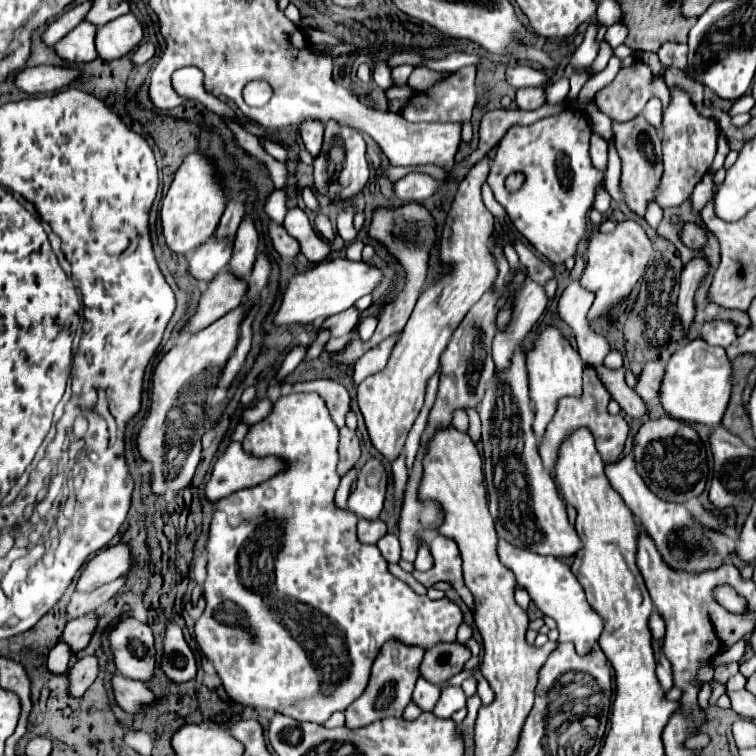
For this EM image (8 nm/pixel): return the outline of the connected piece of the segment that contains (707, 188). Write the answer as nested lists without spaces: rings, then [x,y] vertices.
[[[710,171],[706,173],[706,177],[694,187],[694,191],[692,191],[692,195],[690,195],[690,205],[692,205],[692,211],[696,213],[696,215],[700,215],[702,213],[702,209],[710,203],[710,199],[712,199],[712,175],[710,175]]]

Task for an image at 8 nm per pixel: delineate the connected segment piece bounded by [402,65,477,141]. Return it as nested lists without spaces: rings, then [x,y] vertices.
[[[470,65],[458,69],[452,77],[448,77],[446,81],[438,83],[436,87],[432,87],[426,93],[420,93],[414,101],[412,107],[408,107],[402,115],[412,121],[430,121],[430,123],[464,123],[462,127],[462,139],[470,141],[472,139],[472,127],[470,127],[470,117],[472,117],[472,109],[476,103],[476,79],[477,69],[476,66]]]

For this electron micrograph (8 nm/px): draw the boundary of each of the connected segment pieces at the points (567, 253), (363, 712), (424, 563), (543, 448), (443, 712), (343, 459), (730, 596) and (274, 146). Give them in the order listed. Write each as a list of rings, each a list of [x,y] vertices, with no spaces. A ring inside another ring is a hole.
[[[566,109],[526,127],[510,127],[490,165],[488,185],[496,201],[506,209],[518,233],[552,263],[564,263],[574,255],[584,235],[586,213],[592,209],[596,185],[604,179],[604,173],[590,161],[588,141],[590,127],[584,111]],[[512,171],[526,173],[526,183],[516,193],[508,193],[504,187],[504,179]]]
[[[396,639],[386,641],[382,645],[378,657],[374,659],[368,687],[364,689],[360,699],[356,699],[356,703],[352,703],[346,709],[346,727],[356,729],[356,727],[364,727],[376,719],[402,717],[408,701],[412,699],[412,691],[414,691],[414,683],[418,679],[418,667],[420,667],[422,655],[424,655],[424,649],[420,645],[406,645]]]
[[[422,541],[422,545],[418,547],[418,553],[416,553],[416,561],[414,561],[414,569],[416,571],[428,571],[430,567],[434,565],[432,561],[432,555],[430,555],[430,549],[426,545],[426,541]]]
[[[586,365],[584,367],[584,391],[582,391],[582,395],[580,397],[562,397],[558,401],[556,413],[554,413],[554,417],[552,417],[546,433],[544,433],[544,441],[540,443],[540,457],[548,469],[554,467],[556,451],[558,451],[558,445],[562,443],[562,439],[578,427],[588,427],[592,431],[592,435],[596,439],[596,449],[600,451],[604,463],[616,461],[622,455],[622,449],[624,449],[624,443],[628,437],[628,423],[624,421],[622,415],[610,415],[606,411],[608,401],[610,401],[610,393],[608,393],[606,385],[600,381],[596,371],[590,365]]]
[[[450,687],[442,689],[442,695],[434,707],[434,715],[438,717],[450,717],[454,711],[466,707],[467,697],[464,697],[460,687]]]
[[[342,427],[340,429],[340,445],[338,445],[338,475],[344,477],[352,467],[354,463],[358,461],[360,457],[360,443],[358,443],[358,437],[354,431],[350,431],[348,427]]]
[[[720,585],[714,589],[714,599],[730,613],[734,615],[746,615],[748,613],[748,601],[738,595],[730,585]]]
[[[260,139],[260,144],[267,153],[280,162],[286,164],[289,161],[286,150],[280,144],[266,139]]]

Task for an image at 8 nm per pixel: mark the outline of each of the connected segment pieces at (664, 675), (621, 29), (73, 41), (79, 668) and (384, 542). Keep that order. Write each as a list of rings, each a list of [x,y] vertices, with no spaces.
[[[664,655],[660,657],[660,661],[656,665],[656,675],[658,675],[658,681],[664,687],[664,691],[668,691],[672,687],[672,669],[670,669],[670,663],[664,659]]]
[[[616,23],[616,25],[612,25],[612,27],[608,27],[608,31],[606,31],[606,35],[604,35],[604,41],[612,47],[612,49],[616,49],[618,45],[622,45],[622,41],[626,39],[626,27],[622,25],[622,23]]]
[[[80,23],[54,45],[54,51],[60,59],[66,59],[68,63],[90,63],[98,57],[94,47],[94,35],[96,25]]]
[[[96,657],[78,659],[74,663],[74,667],[70,667],[66,671],[66,677],[68,677],[68,695],[72,699],[82,697],[84,691],[94,683],[96,675],[98,675],[98,661],[96,661]]]
[[[386,533],[376,545],[378,545],[382,557],[384,557],[388,563],[398,563],[398,559],[400,559],[400,543],[398,543],[398,537],[396,537],[396,535]]]

